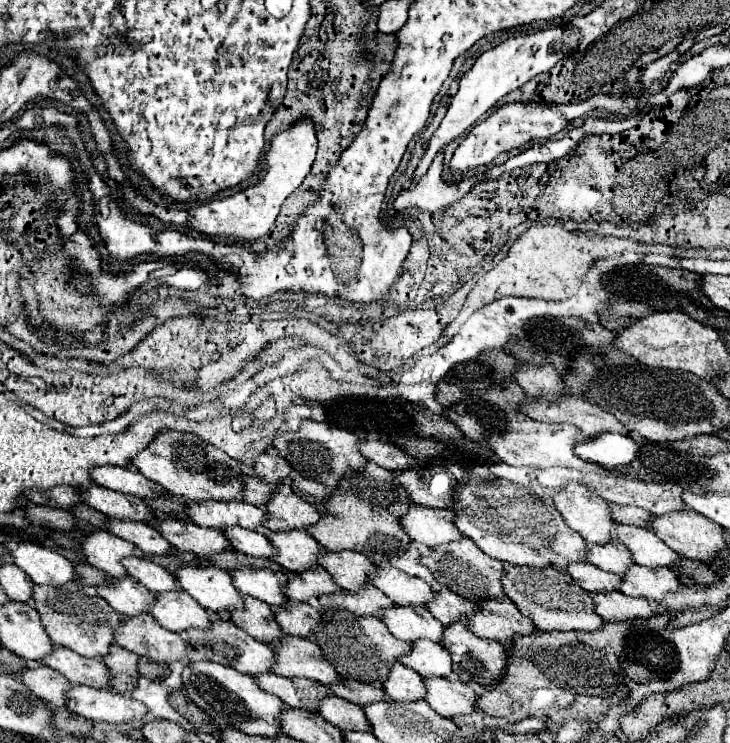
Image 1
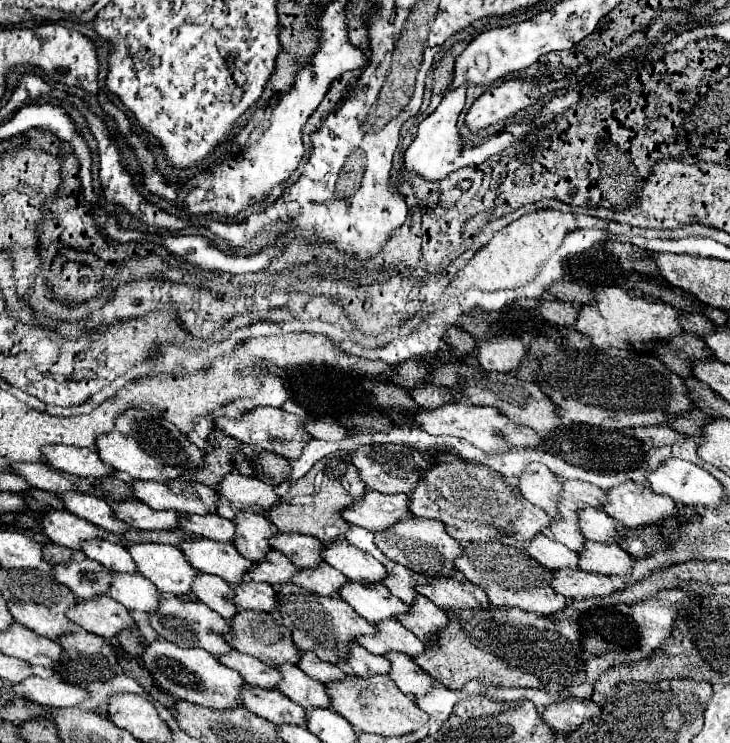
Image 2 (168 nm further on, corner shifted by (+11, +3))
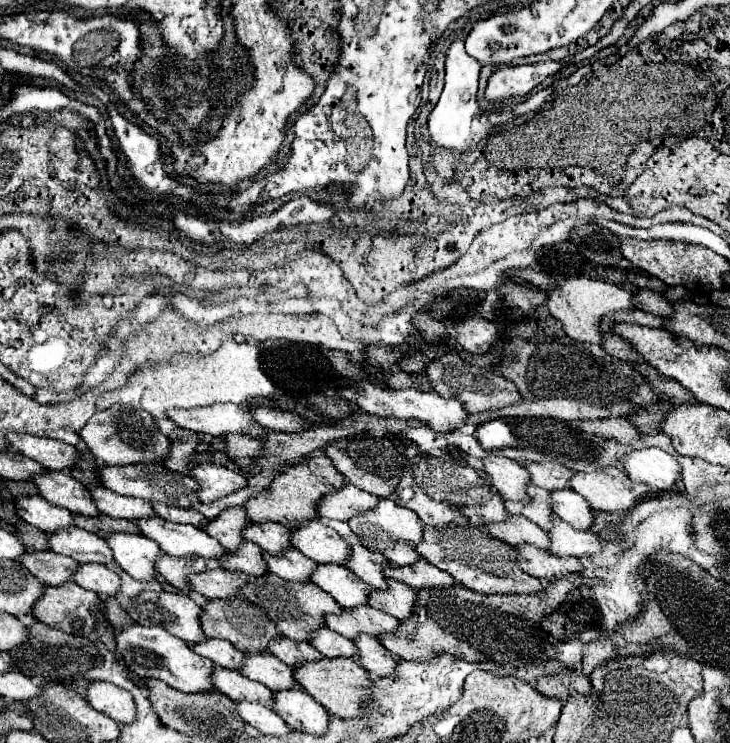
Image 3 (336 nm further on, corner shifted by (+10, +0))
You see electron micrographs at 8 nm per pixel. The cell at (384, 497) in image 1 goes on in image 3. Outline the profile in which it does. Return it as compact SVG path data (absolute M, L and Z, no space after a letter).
M318 455L318 457L308 459L302 465L290 467L284 475L274 479L274 483L268 491L252 497L244 507L252 521L282 523L288 529L298 529L304 521L320 519L318 499L322 499L322 495L328 495L330 491L334 491L334 487L342 487L344 481L346 481L346 477L334 467L334 463L330 463L330 459L326 459L326 455Z

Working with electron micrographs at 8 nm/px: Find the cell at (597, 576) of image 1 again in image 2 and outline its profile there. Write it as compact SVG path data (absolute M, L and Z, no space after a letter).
M535 534L529 542L523 544L523 550L549 570L577 568L577 554L563 544L547 538L545 534Z

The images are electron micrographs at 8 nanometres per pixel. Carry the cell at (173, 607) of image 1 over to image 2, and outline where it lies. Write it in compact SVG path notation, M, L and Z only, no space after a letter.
M111 572L111 586L109 596L123 604L127 610L141 610L151 612L157 610L159 594L149 580L139 574L129 572Z

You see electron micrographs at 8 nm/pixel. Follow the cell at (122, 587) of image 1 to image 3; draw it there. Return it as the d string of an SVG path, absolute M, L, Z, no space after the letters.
M42 551L42 553L26 553L22 555L20 563L42 583L46 585L62 585L72 581L74 571L78 571L78 563L70 557L62 557L54 551Z

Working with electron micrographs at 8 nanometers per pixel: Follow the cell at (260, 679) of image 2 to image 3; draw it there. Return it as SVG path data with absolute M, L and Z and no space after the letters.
M206 639L204 643L198 643L192 649L198 655L208 657L216 665L220 665L224 669L230 669L230 671L240 671L242 669L242 663L244 663L244 657L246 657L232 643L222 641L222 639Z

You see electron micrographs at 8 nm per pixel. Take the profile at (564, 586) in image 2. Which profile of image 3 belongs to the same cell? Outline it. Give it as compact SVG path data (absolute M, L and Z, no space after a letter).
M522 545L518 551L518 565L522 571L536 579L546 579L548 583L560 581L570 575L580 575L584 571L582 563L572 557L556 557L548 551L538 551L532 545Z

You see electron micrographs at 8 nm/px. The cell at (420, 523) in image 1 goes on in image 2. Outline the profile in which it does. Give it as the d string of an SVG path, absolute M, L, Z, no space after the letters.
M367 490L359 500L341 510L341 518L349 524L357 524L367 530L389 528L393 520L401 516L411 516L407 494L381 494Z

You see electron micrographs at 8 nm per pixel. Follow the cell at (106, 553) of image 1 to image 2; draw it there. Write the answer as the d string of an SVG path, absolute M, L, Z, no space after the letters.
M49 510L41 516L41 526L43 532L49 536L49 540L63 544L71 550L79 552L79 546L83 540L89 538L97 538L99 536L99 528L93 526L91 522L73 516L67 510Z

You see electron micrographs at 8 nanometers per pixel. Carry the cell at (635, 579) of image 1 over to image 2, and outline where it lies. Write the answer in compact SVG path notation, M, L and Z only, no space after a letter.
M585 540L583 550L577 552L579 568L587 572L601 572L605 576L613 574L629 574L631 572L631 556L619 548L617 544L601 544L593 540Z

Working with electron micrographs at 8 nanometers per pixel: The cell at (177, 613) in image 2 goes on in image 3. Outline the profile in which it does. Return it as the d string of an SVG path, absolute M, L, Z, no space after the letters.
M144 591L136 599L130 599L130 603L126 605L126 611L138 625L146 625L146 627L160 625L162 629L180 637L188 645L196 645L196 643L206 641L206 635L202 631L202 607L196 605L188 595L168 593L168 591L160 591L160 593Z

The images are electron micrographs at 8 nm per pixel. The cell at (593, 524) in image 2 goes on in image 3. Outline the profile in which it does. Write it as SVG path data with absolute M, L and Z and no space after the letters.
M572 489L554 491L552 509L562 521L566 521L578 531L590 531L594 527L592 507L586 503L586 499L582 499L582 495L574 493Z

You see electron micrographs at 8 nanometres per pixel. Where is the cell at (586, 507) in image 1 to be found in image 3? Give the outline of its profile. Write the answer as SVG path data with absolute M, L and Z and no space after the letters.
M486 457L482 467L490 477L500 495L512 503L526 501L526 487L530 485L530 473L524 465L506 457Z

